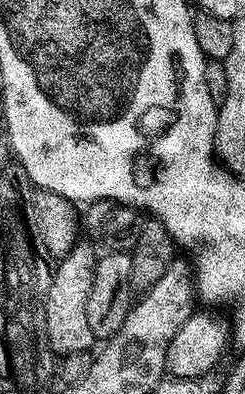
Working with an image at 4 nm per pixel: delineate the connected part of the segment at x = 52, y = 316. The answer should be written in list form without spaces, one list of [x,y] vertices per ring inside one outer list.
[[[86,242],[75,244],[67,256],[54,265],[49,294],[45,298],[45,334],[56,357],[62,358],[78,352],[91,352],[97,341],[93,330],[89,330],[89,290],[93,286],[95,261],[94,252]]]

